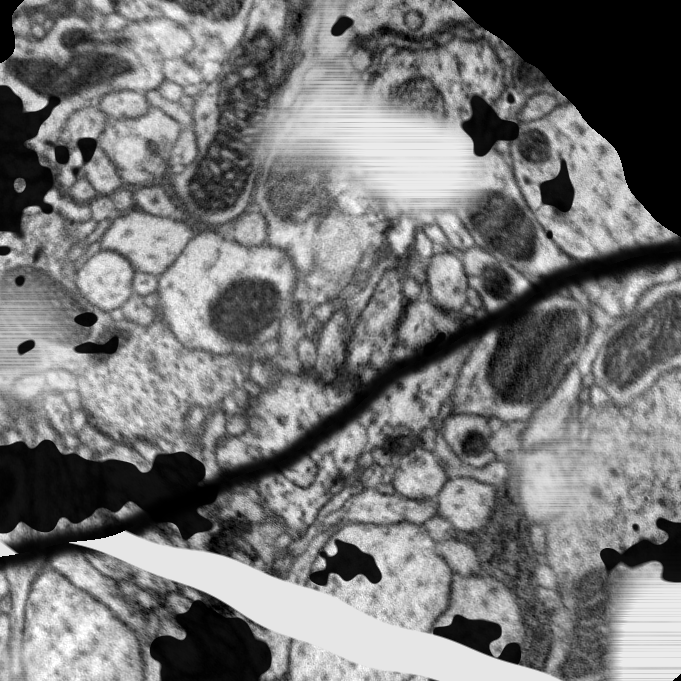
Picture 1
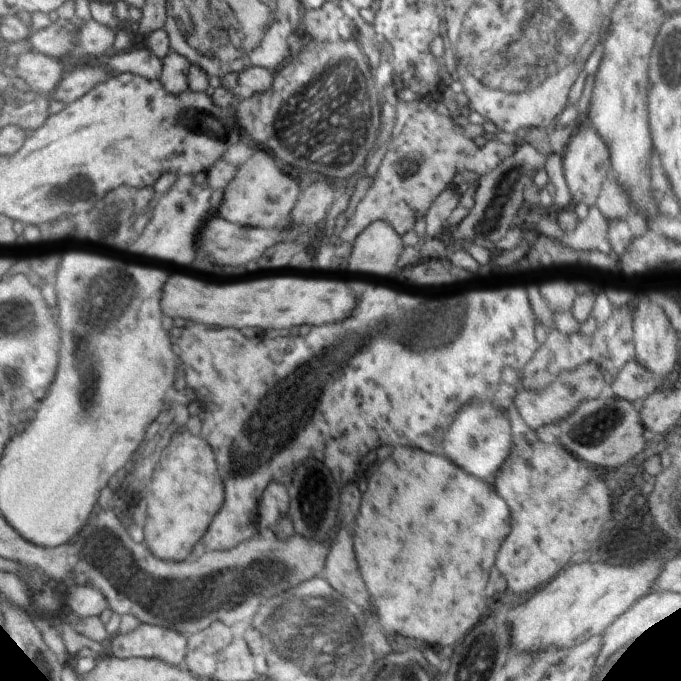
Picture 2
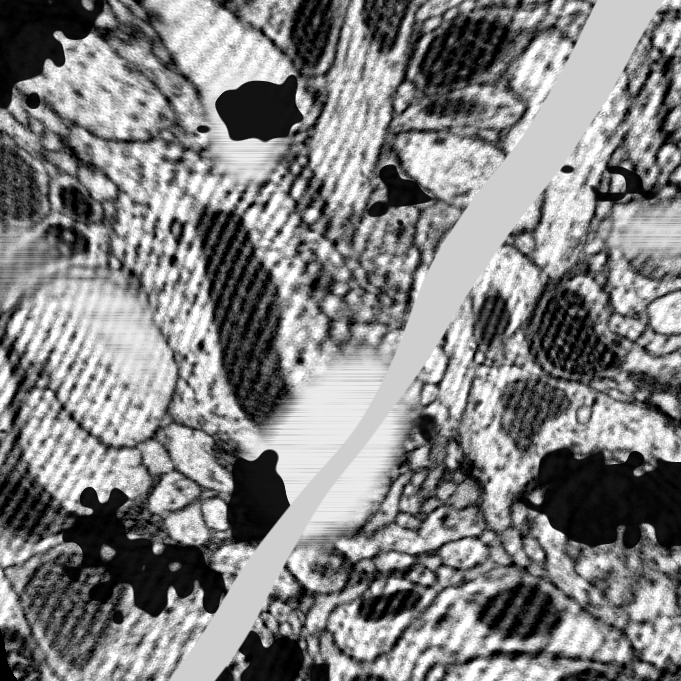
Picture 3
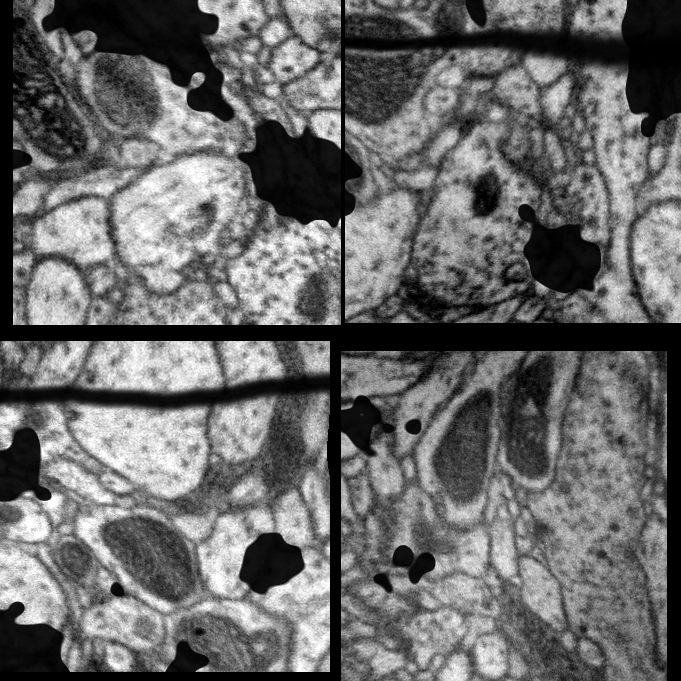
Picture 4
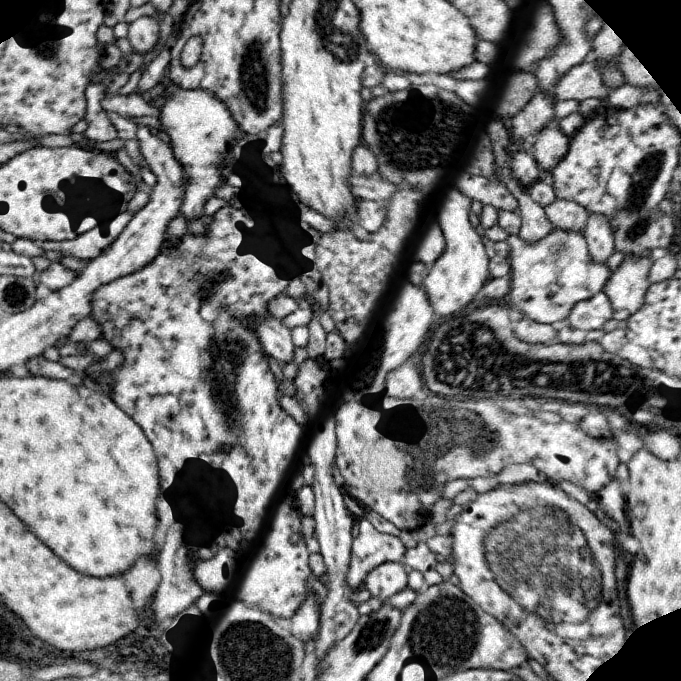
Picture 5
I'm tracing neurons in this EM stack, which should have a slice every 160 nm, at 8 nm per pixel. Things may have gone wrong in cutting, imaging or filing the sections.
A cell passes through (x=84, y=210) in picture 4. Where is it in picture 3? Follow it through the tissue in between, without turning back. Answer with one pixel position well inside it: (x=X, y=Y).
(x=544, y=69)

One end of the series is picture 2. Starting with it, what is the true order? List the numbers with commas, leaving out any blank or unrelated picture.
2, 3, 5, 1, 4

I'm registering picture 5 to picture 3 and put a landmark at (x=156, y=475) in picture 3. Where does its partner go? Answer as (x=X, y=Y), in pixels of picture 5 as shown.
(x=158, y=592)

